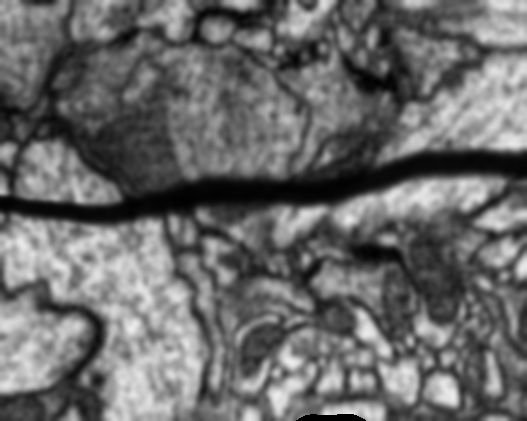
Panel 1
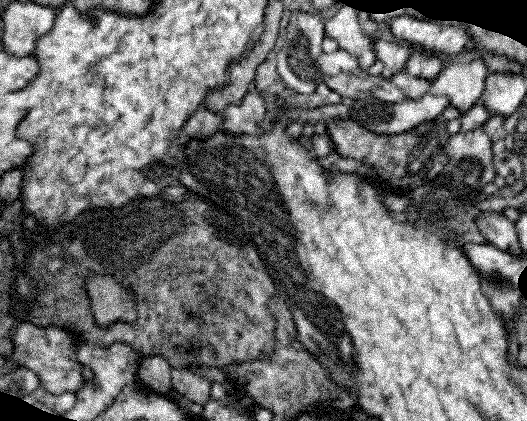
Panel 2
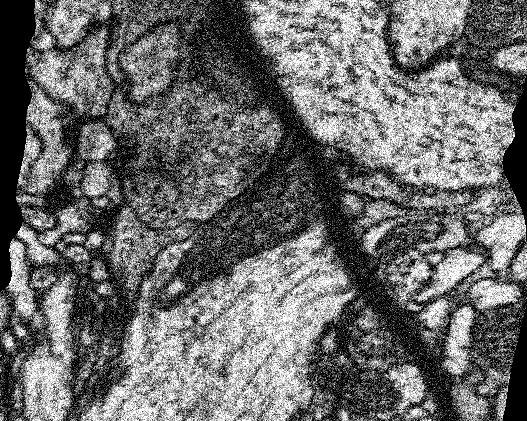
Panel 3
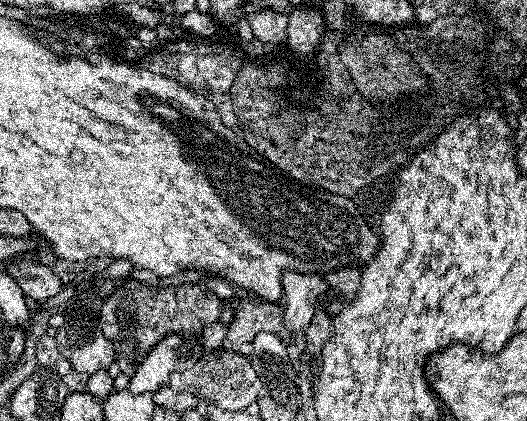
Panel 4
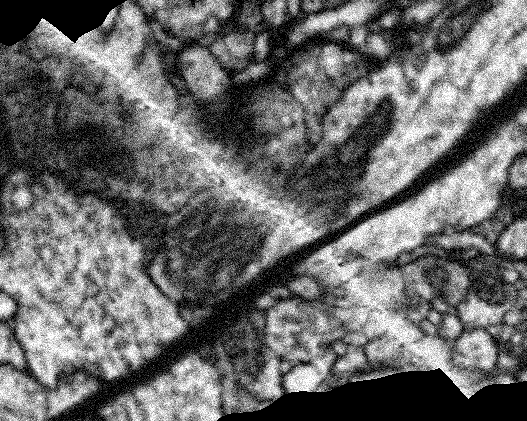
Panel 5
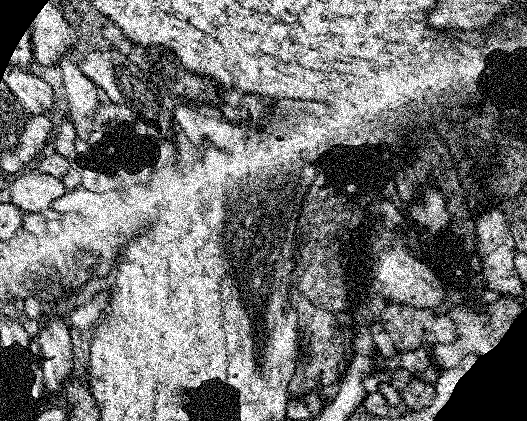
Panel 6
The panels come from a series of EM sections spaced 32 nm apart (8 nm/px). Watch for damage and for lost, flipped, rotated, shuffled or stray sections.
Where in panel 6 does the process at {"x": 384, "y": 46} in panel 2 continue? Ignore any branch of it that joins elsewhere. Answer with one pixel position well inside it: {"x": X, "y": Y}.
{"x": 62, "y": 143}

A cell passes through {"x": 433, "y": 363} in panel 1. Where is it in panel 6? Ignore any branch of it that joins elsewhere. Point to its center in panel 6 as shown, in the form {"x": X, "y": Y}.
{"x": 34, "y": 222}

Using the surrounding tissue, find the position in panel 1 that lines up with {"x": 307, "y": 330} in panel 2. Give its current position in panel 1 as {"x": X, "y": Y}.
{"x": 328, "y": 153}

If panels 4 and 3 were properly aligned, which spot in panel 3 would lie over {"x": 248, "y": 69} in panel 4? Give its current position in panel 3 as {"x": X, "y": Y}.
{"x": 135, "y": 206}

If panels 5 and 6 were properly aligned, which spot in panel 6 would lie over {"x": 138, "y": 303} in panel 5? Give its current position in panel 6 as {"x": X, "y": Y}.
{"x": 305, "y": 76}

